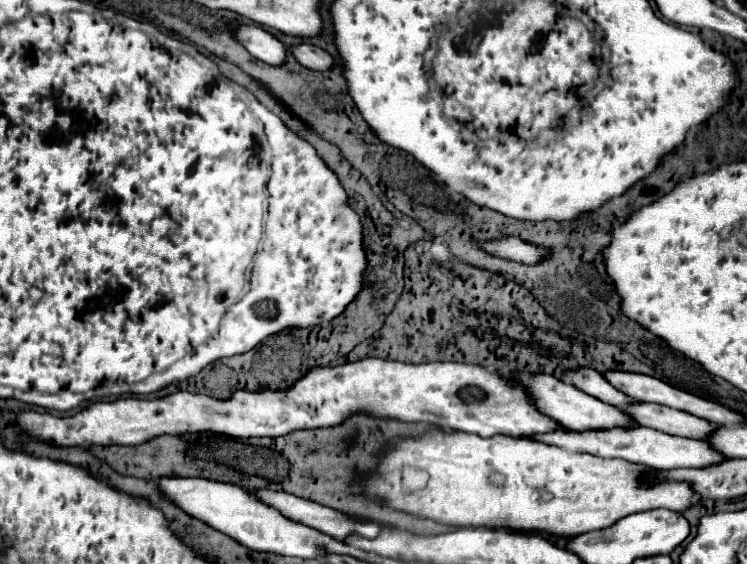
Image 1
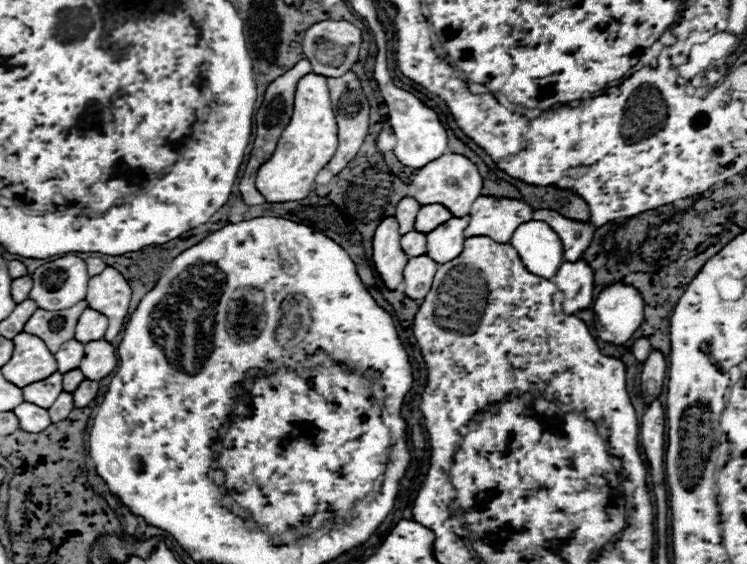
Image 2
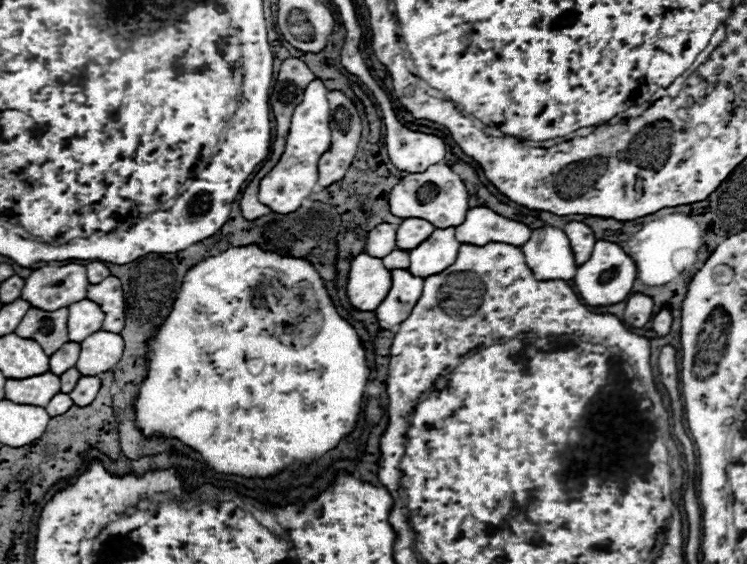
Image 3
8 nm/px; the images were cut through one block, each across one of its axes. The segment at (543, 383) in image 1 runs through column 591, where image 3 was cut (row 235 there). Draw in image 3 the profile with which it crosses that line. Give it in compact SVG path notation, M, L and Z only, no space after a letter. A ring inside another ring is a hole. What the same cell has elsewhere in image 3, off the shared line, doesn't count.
M402 220L396 230L396 248L412 250L416 244L422 244L432 232L434 226L428 224L428 220Z

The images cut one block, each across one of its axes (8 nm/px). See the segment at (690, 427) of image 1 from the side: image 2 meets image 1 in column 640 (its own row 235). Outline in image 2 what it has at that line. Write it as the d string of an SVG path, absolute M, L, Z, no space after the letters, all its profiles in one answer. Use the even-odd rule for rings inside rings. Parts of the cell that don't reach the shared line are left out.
M406 232L402 236L402 248L408 256L422 256L426 252L426 234L424 232Z

